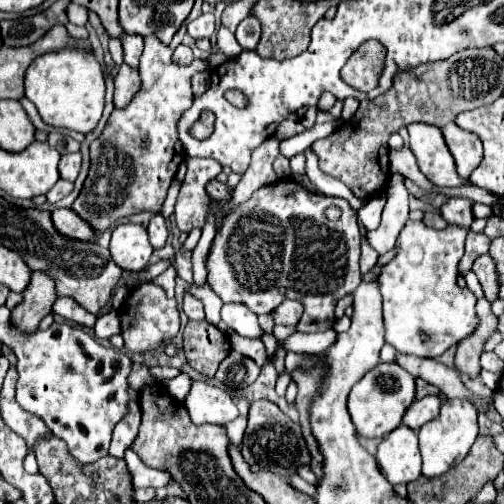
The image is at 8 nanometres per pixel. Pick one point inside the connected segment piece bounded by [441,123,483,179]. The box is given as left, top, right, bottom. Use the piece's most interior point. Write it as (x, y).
(467, 150)

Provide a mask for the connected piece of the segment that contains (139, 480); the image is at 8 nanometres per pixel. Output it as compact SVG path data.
M127 449L125 453L125 463L131 471L131 485L135 489L139 487L153 487L153 489L159 489L159 487L165 487L171 479L171 475L159 471L159 469L151 469L147 467L131 449Z

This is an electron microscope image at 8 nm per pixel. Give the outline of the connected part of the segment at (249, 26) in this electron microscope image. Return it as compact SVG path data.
M253 15L245 17L239 23L235 37L243 49L255 49L255 45L259 43L259 37L261 37L261 23Z

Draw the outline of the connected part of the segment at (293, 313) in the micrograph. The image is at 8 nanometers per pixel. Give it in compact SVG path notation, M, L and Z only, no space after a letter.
M285 299L283 305L279 305L273 311L275 323L281 323L281 325L293 325L301 319L301 315L303 315L303 305L299 301L289 301L289 299Z

